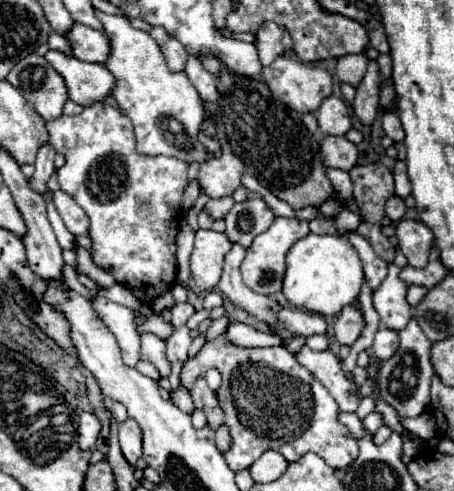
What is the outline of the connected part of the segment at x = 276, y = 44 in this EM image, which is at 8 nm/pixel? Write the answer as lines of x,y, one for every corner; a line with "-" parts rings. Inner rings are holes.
268,21
260,25
256,33
256,47
262,65
270,65
276,57
284,53
284,43
282,43
282,31
274,21

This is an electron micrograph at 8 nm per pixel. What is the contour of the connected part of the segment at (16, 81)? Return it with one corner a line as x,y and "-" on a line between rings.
30,53
8,73
8,83
14,85
24,99
34,103
44,119
58,119
64,103
70,99
62,75
38,53

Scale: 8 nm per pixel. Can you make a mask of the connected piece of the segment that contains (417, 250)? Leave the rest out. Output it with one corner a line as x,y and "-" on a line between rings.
400,221
396,227
398,249
406,255
408,263
416,269
426,267
430,249
434,247
434,233
418,221

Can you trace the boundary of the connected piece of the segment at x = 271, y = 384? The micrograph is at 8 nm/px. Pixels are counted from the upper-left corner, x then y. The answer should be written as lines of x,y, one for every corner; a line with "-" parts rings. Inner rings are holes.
224,335
208,341
200,353
194,359
188,359
184,363
180,381
192,389
196,377
204,375
210,367
216,367
222,373
222,387
218,391
218,401
224,409
224,423
230,427
230,435
234,437
234,445
230,447
230,453
224,453
228,465
232,471
240,471
250,467
264,451
276,449
280,451
288,461
298,461
298,457
306,453
320,455
332,469
348,469
354,459
358,457
358,445
354,437
350,435
348,427
340,423
338,419
338,403
334,397
330,397
328,389
298,361
288,353
284,347
266,347
266,349
244,349
230,345

